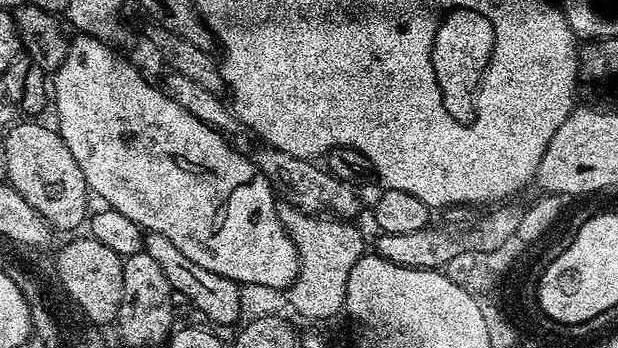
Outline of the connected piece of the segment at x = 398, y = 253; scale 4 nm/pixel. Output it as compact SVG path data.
M500 205L489 210L492 212L481 223L474 224L469 231L455 231L452 227L439 231L436 225L430 225L426 229L418 229L415 233L377 234L375 236L377 238L376 247L374 247L375 254L382 256L386 261L394 261L394 265L434 271L443 268L454 257L468 251L501 249L506 241L516 238L516 230L520 224L521 212L508 206L512 205Z

